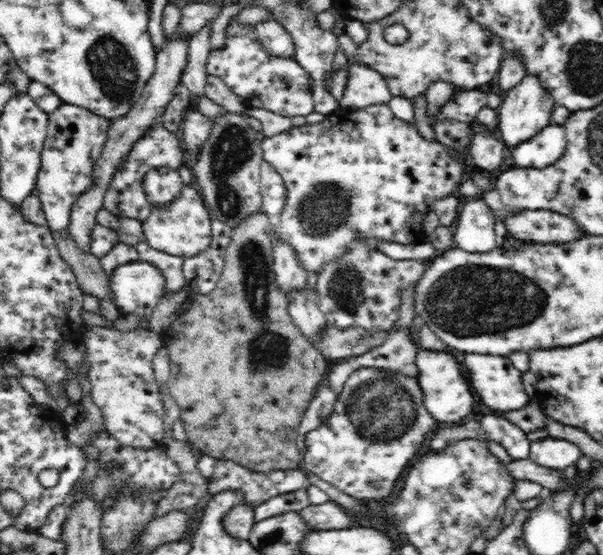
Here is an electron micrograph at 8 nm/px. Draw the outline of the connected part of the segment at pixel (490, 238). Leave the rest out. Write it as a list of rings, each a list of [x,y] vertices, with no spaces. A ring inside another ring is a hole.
[[[479,195],[460,207],[453,227],[454,247],[469,253],[488,253],[500,243],[496,237],[495,213]]]

